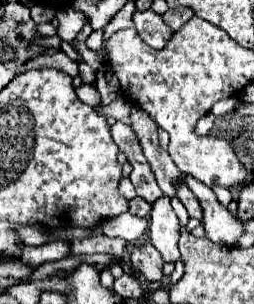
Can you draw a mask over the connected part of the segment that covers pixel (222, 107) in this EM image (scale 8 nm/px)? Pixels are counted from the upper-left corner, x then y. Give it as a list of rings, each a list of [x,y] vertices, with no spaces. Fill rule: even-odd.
[[[229,97],[229,99],[223,99],[223,101],[219,101],[219,103],[217,103],[217,105],[211,109],[211,113],[219,117],[219,115],[225,115],[225,113],[229,113],[229,111],[231,111],[235,105],[237,105],[237,99],[235,99],[235,97]]]

